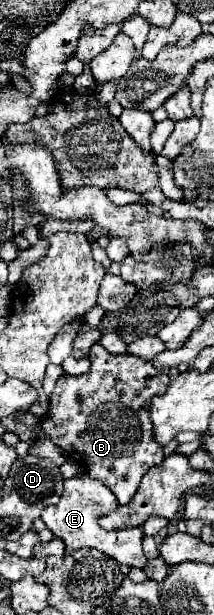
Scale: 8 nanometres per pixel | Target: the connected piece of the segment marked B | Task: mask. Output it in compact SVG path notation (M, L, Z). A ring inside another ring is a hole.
M95 353L91 355L91 369L89 373L83 373L79 377L65 375L59 377L55 383L55 391L51 393L51 407L41 417L41 431L43 437L51 439L57 447L61 447L67 455L71 455L71 461L83 465L87 469L87 475L105 483L117 501L125 505L133 493L139 487L141 477L151 469L153 465L163 461L163 447L153 445L153 431L149 425L149 413L145 405L149 405L149 397L165 393L169 385L169 371L157 373L149 361L133 355L111 355L111 353Z

